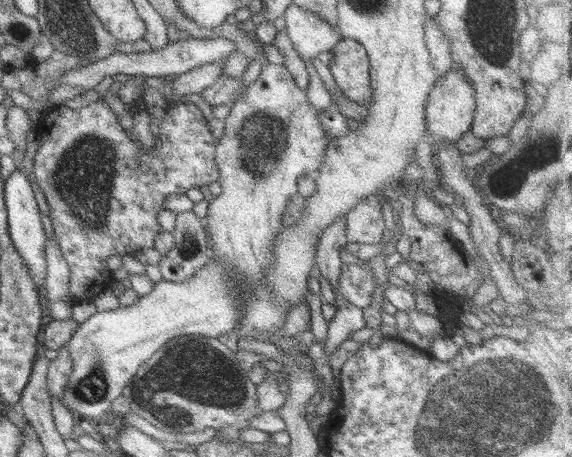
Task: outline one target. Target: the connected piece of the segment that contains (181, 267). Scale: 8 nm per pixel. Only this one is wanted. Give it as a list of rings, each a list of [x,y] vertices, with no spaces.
[[[191,210],[176,213],[171,246],[158,262],[163,280],[177,283],[190,279],[211,258],[204,223]]]

